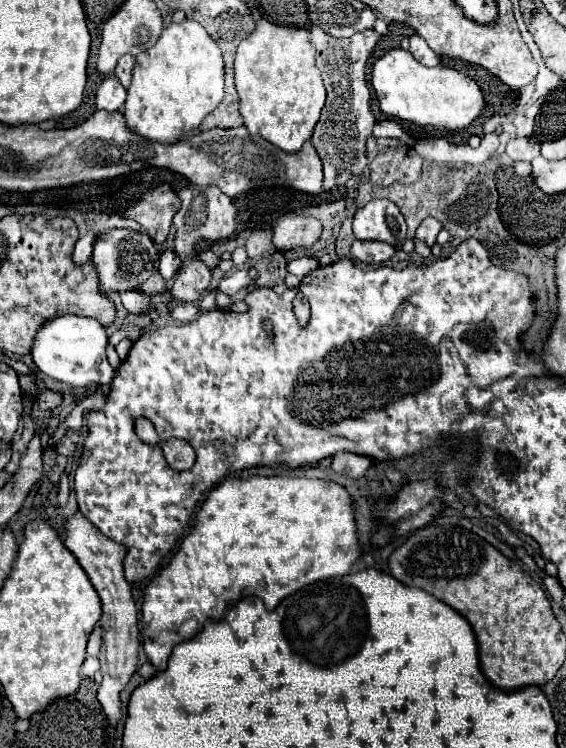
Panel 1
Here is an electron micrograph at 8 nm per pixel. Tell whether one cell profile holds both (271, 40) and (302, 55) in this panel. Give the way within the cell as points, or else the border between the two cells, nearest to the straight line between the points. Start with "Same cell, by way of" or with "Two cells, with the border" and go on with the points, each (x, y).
Same cell, by way of (284, 55)

